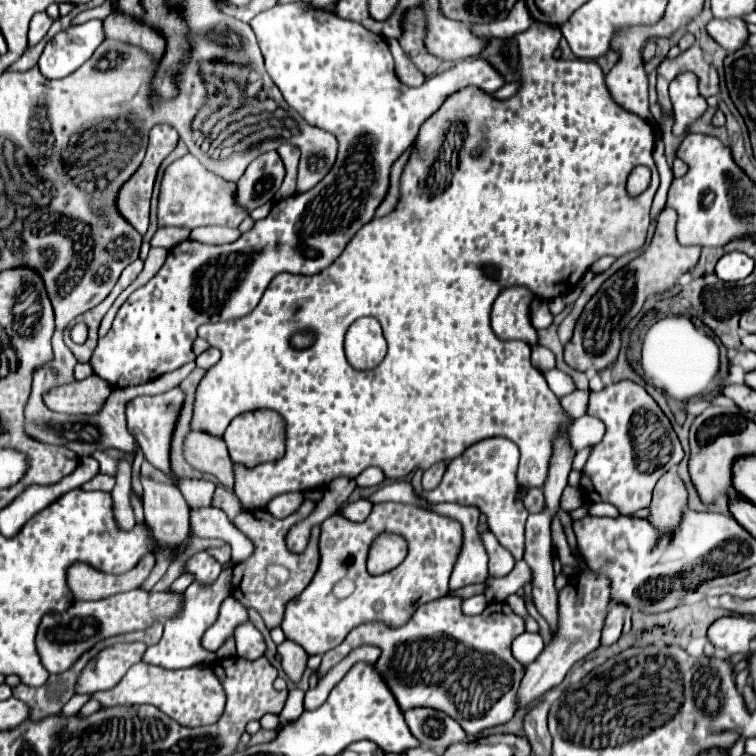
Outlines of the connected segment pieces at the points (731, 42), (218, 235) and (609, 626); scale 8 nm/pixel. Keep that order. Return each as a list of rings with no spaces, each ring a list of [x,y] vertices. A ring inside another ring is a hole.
[[[713,18],[707,24],[707,32],[713,36],[713,40],[723,46],[727,52],[735,52],[741,46],[745,46],[747,38],[749,38],[749,30],[747,30],[747,22],[741,18],[735,20],[719,20]]]
[[[201,226],[191,232],[193,240],[205,242],[205,244],[227,244],[233,242],[241,236],[239,230],[233,228],[223,228],[223,226]]]
[[[613,604],[609,608],[609,614],[601,630],[601,646],[613,646],[619,640],[621,628],[623,628],[623,614],[625,614],[623,604]]]

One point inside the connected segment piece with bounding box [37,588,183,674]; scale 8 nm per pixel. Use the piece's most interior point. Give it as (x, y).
(62, 638)

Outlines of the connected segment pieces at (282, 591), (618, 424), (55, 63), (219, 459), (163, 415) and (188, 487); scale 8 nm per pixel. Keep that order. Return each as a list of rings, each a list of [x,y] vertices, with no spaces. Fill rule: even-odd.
[[[259,508],[259,510],[245,510],[241,512],[235,520],[235,526],[245,532],[245,536],[249,536],[255,544],[255,552],[249,560],[245,560],[243,564],[237,564],[233,570],[235,570],[235,578],[233,578],[233,596],[247,604],[247,608],[255,608],[267,628],[275,628],[281,624],[283,620],[283,614],[285,614],[285,606],[297,598],[307,586],[309,582],[313,580],[317,568],[319,568],[319,536],[321,536],[321,528],[315,526],[311,530],[311,540],[309,540],[309,546],[305,552],[301,554],[293,554],[287,550],[285,546],[285,520],[279,520],[275,516],[271,516],[267,510]],[[273,568],[281,568],[283,572],[287,572],[287,576],[283,574],[283,578],[271,578],[271,570]]]
[[[621,380],[601,392],[591,392],[587,414],[603,420],[607,432],[593,448],[583,468],[583,496],[591,502],[611,502],[621,514],[635,514],[637,510],[647,508],[657,480],[667,472],[665,464],[669,464],[671,454],[683,452],[669,418],[647,390],[631,380]]]
[[[99,20],[71,26],[47,42],[39,58],[39,72],[47,80],[65,78],[83,66],[103,40],[105,36]]]
[[[189,432],[183,442],[183,456],[195,470],[211,474],[223,486],[233,488],[233,464],[223,440],[209,438],[203,432]]]
[[[173,388],[159,396],[141,396],[130,401],[126,406],[126,419],[129,432],[135,437],[141,446],[141,452],[145,458],[159,470],[163,470],[167,476],[169,472],[169,440],[173,432],[173,420],[177,416],[179,406],[183,404],[183,394],[179,388]]]
[[[179,478],[177,486],[191,508],[211,506],[211,498],[217,488],[217,486],[211,486],[209,480],[187,480],[187,478]]]

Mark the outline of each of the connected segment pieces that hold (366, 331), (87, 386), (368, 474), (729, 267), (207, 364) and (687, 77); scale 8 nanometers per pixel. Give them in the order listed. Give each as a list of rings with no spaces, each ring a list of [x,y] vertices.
[[[372,317],[359,318],[347,330],[347,360],[357,370],[379,366],[387,354],[387,342],[380,323]]]
[[[91,376],[83,382],[59,386],[45,396],[45,404],[55,412],[65,414],[93,414],[101,408],[103,398],[111,394],[111,386],[99,376]]]
[[[371,466],[371,468],[363,470],[363,472],[355,478],[357,486],[381,486],[383,480],[385,480],[385,474],[383,474],[383,470],[377,468],[377,466]]]
[[[731,252],[731,254],[725,254],[719,262],[717,262],[717,276],[725,282],[737,282],[737,280],[743,280],[747,278],[751,272],[753,272],[753,258],[749,258],[747,254],[741,254],[741,252]]]
[[[209,348],[209,350],[205,350],[203,354],[199,354],[195,362],[197,362],[197,366],[199,366],[199,368],[209,370],[213,364],[217,364],[217,362],[219,362],[219,358],[221,358],[221,352],[219,352],[217,348]]]
[[[693,72],[679,74],[669,86],[673,102],[673,136],[683,136],[689,132],[691,124],[707,110],[705,98],[699,94],[699,78]]]

